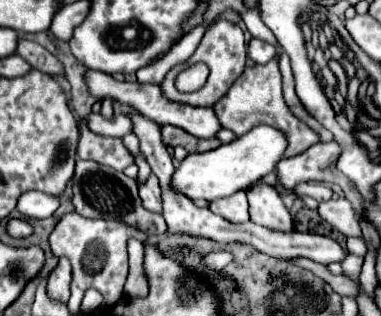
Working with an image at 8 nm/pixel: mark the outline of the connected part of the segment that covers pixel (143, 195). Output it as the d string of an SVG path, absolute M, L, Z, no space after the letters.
M150 175L150 177L148 177L148 181L146 181L144 185L140 185L140 199L142 199L142 205L144 205L148 211L162 213L160 185L158 185L156 175Z

